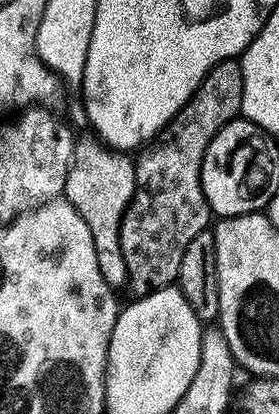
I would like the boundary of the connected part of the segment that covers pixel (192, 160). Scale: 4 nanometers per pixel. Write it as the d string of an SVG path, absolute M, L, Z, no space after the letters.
M240 59L220 60L206 71L201 84L189 99L171 118L171 122L154 136L148 144L140 149L135 163L135 194L123 214L123 222L119 230L119 242L123 250L123 262L127 262L127 288L133 291L134 297L145 296L160 288L168 288L177 280L179 270L183 266L183 254L187 254L187 246L200 232L206 231L211 224L209 203L203 194L201 185L201 167L207 154L207 146L211 146L211 138L227 126L227 122L241 116L243 106L243 70Z

